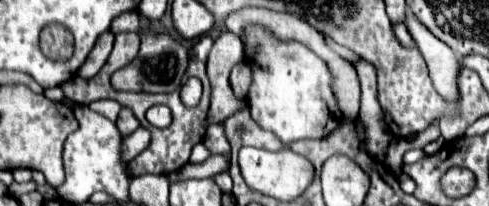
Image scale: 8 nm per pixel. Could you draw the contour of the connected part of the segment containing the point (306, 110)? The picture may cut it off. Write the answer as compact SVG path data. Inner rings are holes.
M250 26L246 30L246 38L250 44L260 46L256 54L248 54L248 62L254 72L254 82L248 92L252 120L260 128L274 132L284 144L304 138L324 138L332 134L344 116L340 112L340 104L334 92L334 76L328 64L302 44L282 44L270 32L258 26Z

